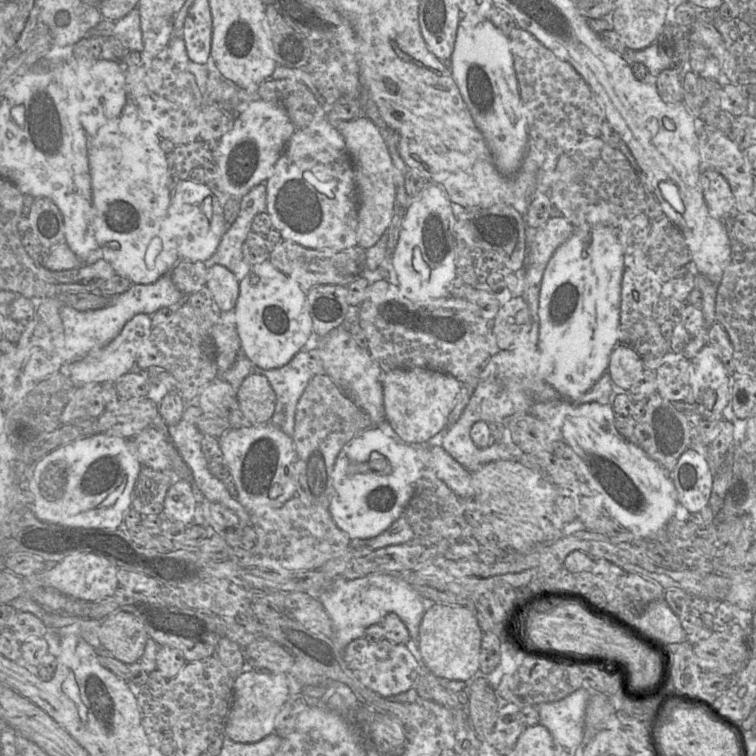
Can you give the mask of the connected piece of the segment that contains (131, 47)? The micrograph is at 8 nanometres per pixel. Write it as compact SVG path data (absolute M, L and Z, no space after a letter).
M134 8L115 22L113 35L105 38L101 45L101 58L117 63L126 70L126 58L131 51L143 51L139 10Z

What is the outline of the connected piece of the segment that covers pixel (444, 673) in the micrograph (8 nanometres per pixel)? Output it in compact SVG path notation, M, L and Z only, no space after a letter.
M429 603L419 629L418 649L424 664L436 677L466 681L479 671L482 636L475 615L465 605Z

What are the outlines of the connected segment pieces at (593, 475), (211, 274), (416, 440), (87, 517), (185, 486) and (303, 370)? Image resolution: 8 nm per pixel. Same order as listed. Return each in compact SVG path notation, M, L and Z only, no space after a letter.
M568 399L565 400L553 400L548 402L540 402L532 407L532 413L539 419L541 419L555 434L555 441L561 441L567 445L573 453L573 468L576 478L579 482L586 482L587 485L599 495L603 512L607 513L607 516L619 525L621 525L625 530L630 531L637 537L642 537L645 539L662 537L662 530L667 525L667 523L674 518L675 510L678 505L677 491L675 489L674 483L671 479L670 474L655 460L647 455L647 453L634 441L626 439L621 436L614 425L615 412L611 406L611 403L600 403L600 402L588 402L588 403L576 403Z
M221 265L208 268L206 288L211 292L214 307L220 313L233 311L239 296L239 282L231 271Z
M432 368L395 369L383 374L386 422L397 438L410 445L439 442L452 412L462 383L454 376Z
M94 433L67 443L46 454L36 464L31 482L33 511L38 519L61 526L123 527L142 468L131 439Z
M179 479L166 494L163 516L172 521L193 524L198 505L189 482Z
M305 346L285 366L265 370L253 365L253 374L265 376L276 396L276 407L270 425L293 437L298 402L313 374L308 368Z

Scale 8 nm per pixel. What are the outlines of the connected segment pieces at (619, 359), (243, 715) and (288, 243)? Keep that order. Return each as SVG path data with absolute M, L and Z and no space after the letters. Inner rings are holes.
M617 344L610 354L606 372L618 391L628 391L641 378L643 370L639 354L628 346Z
M246 668L235 678L232 707L224 726L226 737L237 743L255 743L273 733L275 719L290 693L288 674Z
M282 240L269 252L271 264L294 280L307 293L318 285L347 286L363 275L365 268L365 249L355 246L343 251L327 251L308 249L291 240Z

